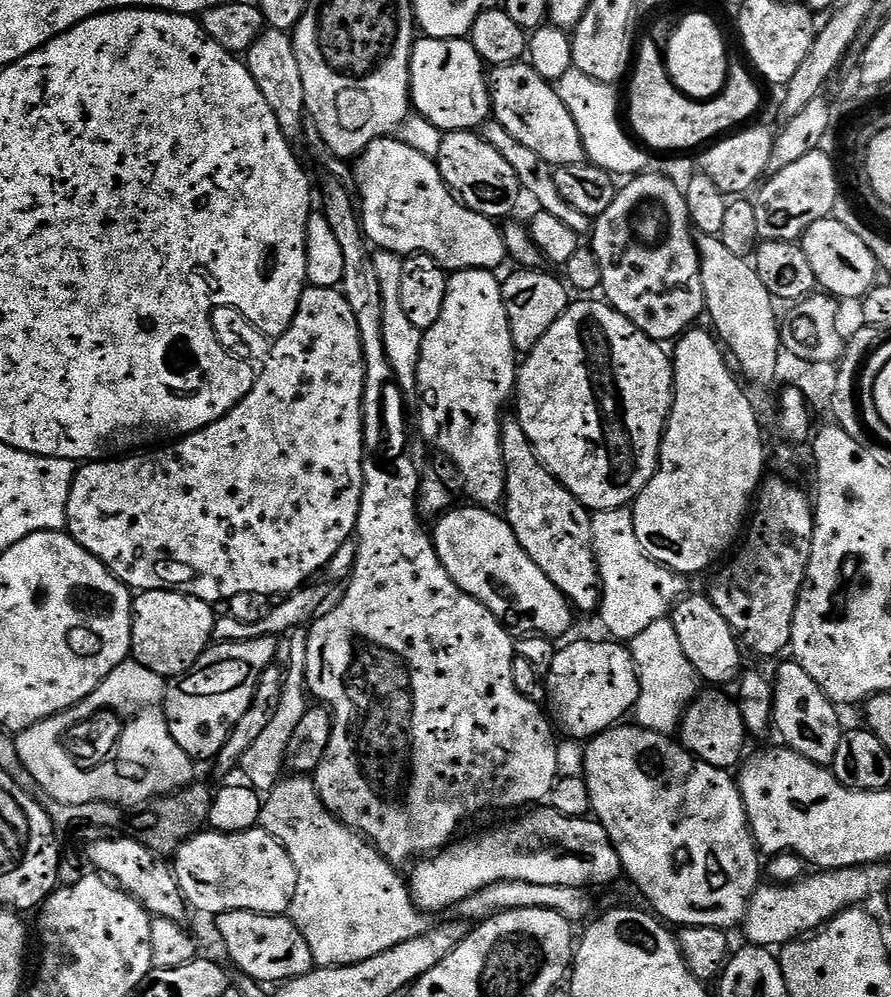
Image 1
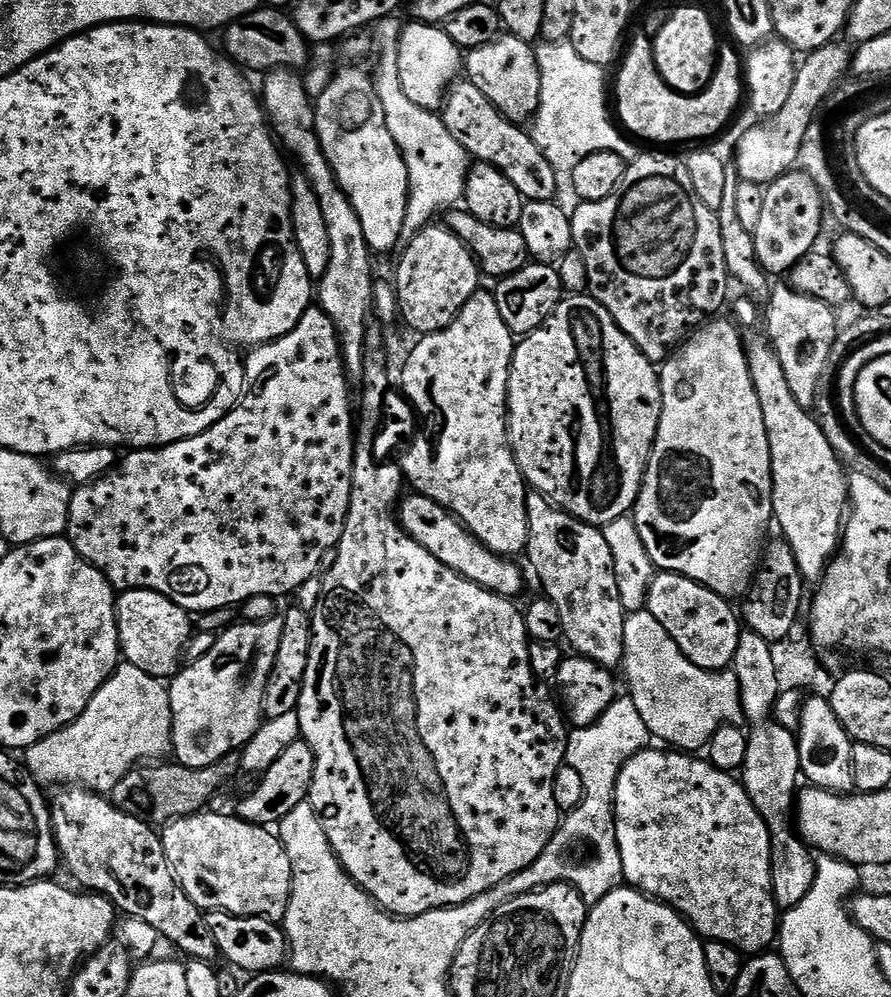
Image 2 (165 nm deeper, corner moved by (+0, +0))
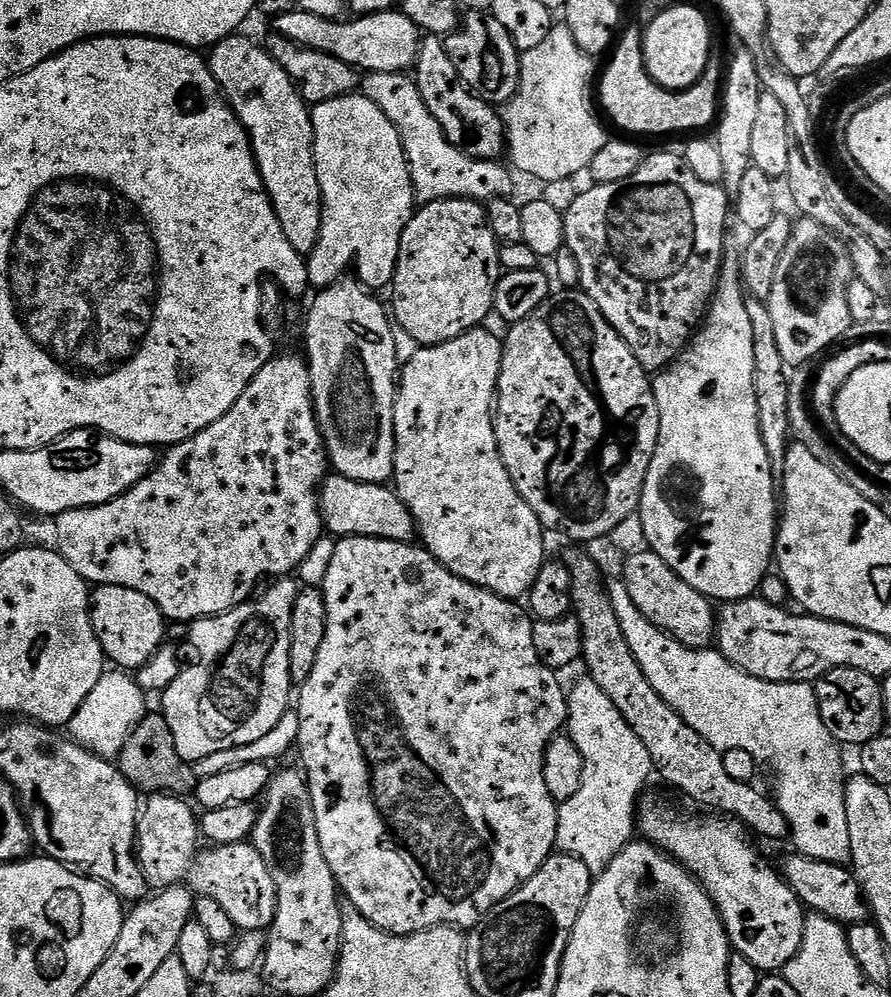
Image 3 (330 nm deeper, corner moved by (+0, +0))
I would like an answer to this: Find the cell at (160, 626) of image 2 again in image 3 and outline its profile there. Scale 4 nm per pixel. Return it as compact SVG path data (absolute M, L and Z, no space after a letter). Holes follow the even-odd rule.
M99 585L91 593L92 625L94 634L102 646L105 657L112 660L117 669L139 670L166 642L164 627L166 621L162 610L146 594L138 594L138 590L130 590L126 586Z

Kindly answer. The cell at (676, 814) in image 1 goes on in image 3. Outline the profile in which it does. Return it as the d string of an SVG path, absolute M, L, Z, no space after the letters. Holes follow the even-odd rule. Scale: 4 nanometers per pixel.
M648 804L639 809L638 828L647 843L655 844L661 852L667 852L683 868L695 876L696 881L708 893L724 923L728 943L741 952L761 974L776 974L785 968L802 946L806 909L794 894L794 890L784 881L783 875L776 872L748 845L749 833L743 824L732 818L721 818L716 814L704 814L699 820L696 816L683 816L668 804Z

